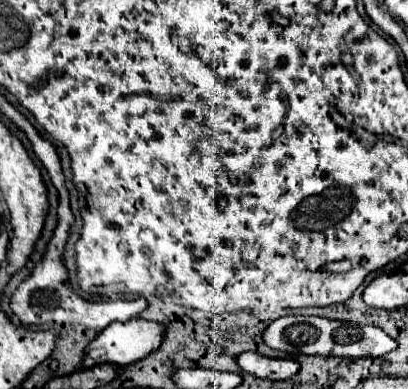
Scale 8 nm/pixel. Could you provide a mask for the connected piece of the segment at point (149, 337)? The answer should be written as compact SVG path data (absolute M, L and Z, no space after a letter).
M131 318L123 324L109 324L99 332L97 340L87 346L87 352L93 348L105 348L103 362L129 366L137 360L143 360L155 352L163 342L163 324L149 322L143 318Z

